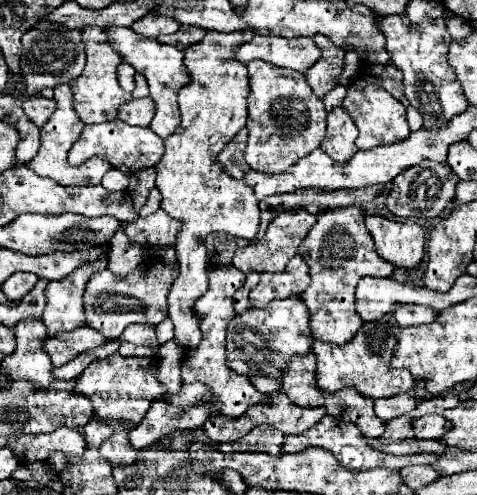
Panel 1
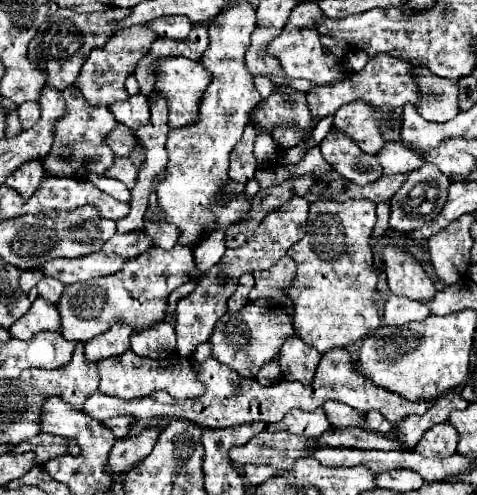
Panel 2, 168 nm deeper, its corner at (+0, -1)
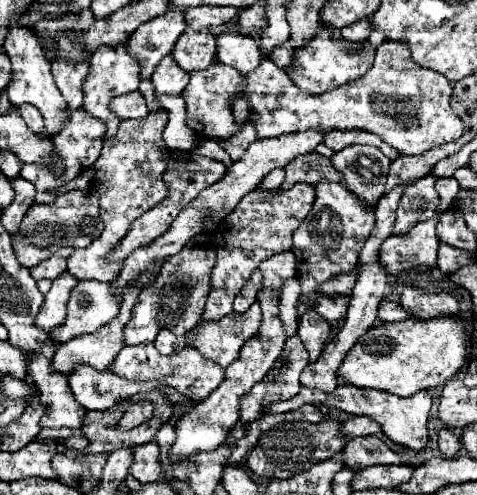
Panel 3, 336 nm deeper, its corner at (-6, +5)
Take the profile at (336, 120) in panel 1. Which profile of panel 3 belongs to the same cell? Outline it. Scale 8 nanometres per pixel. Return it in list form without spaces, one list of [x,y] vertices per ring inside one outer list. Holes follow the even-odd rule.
[[[350,145],[332,155],[334,167],[344,175],[348,191],[368,205],[376,205],[384,195],[390,159],[370,145]]]

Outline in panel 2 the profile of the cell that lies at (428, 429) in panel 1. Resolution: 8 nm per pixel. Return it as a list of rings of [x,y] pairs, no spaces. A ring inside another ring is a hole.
[[[440,423],[424,433],[420,443],[416,445],[416,451],[424,457],[448,457],[456,453],[456,443],[456,429],[450,423]]]

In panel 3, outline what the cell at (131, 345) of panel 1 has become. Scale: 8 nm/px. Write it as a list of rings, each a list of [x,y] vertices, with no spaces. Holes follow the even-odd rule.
[[[160,329],[156,341],[154,341],[154,347],[162,353],[162,355],[172,355],[180,349],[180,339],[170,333],[170,329]]]

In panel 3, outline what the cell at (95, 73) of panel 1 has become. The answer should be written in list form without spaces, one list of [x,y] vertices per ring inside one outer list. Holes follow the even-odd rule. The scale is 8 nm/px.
[[[168,9],[162,17],[154,17],[142,23],[128,39],[128,53],[140,63],[140,79],[148,79],[162,57],[166,57],[178,35],[186,29],[184,13]]]

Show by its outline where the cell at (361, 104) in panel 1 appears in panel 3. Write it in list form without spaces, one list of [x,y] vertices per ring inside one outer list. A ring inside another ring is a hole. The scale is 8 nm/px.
[[[330,129],[328,133],[324,133],[324,145],[326,147],[330,147],[332,151],[340,151],[340,149],[344,149],[344,147],[348,147],[348,145],[374,145],[374,147],[378,147],[386,157],[390,157],[392,161],[400,155],[398,151],[394,151],[392,149],[392,145],[386,145],[378,135],[370,135],[370,133],[366,133],[366,131],[352,131],[352,129],[348,129],[348,131],[340,131],[340,129]]]

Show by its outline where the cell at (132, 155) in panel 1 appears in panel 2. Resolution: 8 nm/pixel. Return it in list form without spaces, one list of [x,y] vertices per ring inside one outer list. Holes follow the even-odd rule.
[[[116,125],[116,129],[108,135],[108,145],[112,147],[114,155],[128,155],[128,151],[132,151],[136,145],[136,139],[128,127]]]

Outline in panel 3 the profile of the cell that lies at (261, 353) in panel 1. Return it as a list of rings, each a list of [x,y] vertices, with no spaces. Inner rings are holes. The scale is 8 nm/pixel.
[[[258,301],[246,313],[230,313],[230,317],[222,317],[222,321],[208,321],[194,329],[196,349],[206,357],[218,363],[220,367],[228,367],[238,359],[242,345],[258,335],[262,321],[262,311]]]

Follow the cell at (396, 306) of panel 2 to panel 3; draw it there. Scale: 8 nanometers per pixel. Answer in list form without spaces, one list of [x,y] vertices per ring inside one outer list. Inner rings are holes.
[[[382,300],[378,307],[378,317],[382,321],[404,321],[404,319],[410,319],[410,311],[402,309],[400,303]]]

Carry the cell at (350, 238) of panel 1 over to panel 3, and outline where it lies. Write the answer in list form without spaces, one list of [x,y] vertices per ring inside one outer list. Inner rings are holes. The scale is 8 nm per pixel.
[[[320,181],[314,189],[316,189],[316,201],[306,221],[302,221],[302,225],[294,233],[294,243],[292,243],[292,251],[298,259],[296,279],[302,283],[300,297],[306,299],[310,307],[318,315],[322,315],[332,327],[336,327],[340,321],[346,319],[350,295],[326,297],[326,293],[320,293],[318,287],[330,277],[354,271],[358,263],[358,253],[374,227],[374,209],[366,211],[362,207],[362,201],[358,201],[358,197],[354,197],[354,193],[350,193],[343,183]]]

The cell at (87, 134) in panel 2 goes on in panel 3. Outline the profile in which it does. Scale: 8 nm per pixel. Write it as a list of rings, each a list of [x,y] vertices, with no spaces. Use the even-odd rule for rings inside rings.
[[[118,45],[118,47],[100,47],[96,49],[96,53],[90,57],[90,71],[88,75],[84,77],[84,85],[82,85],[82,91],[84,91],[84,105],[82,109],[90,115],[94,115],[96,119],[100,119],[104,125],[106,125],[106,135],[104,139],[112,137],[116,131],[118,131],[118,125],[120,125],[120,119],[110,111],[108,103],[116,97],[116,95],[124,95],[124,93],[130,93],[130,91],[136,91],[138,89],[138,73],[140,73],[140,67],[138,63],[126,53],[126,47],[124,45]]]

